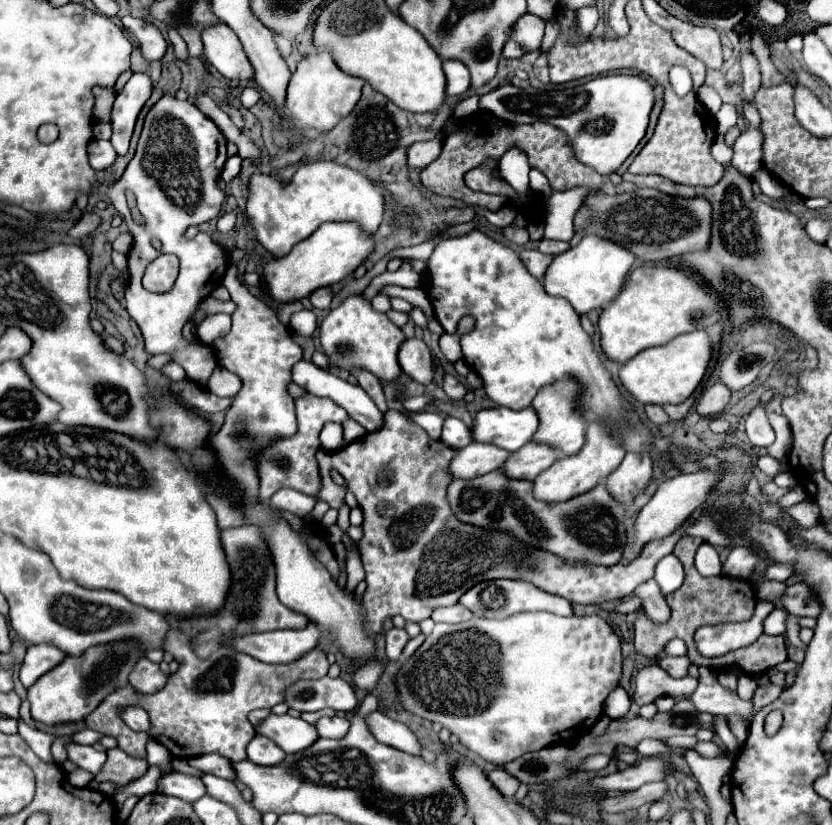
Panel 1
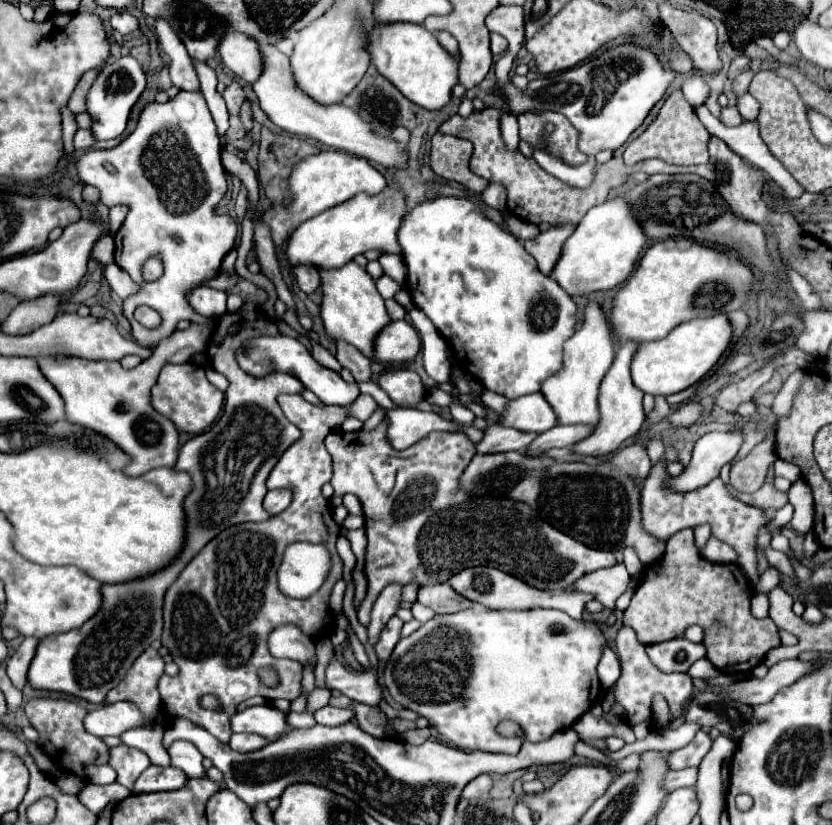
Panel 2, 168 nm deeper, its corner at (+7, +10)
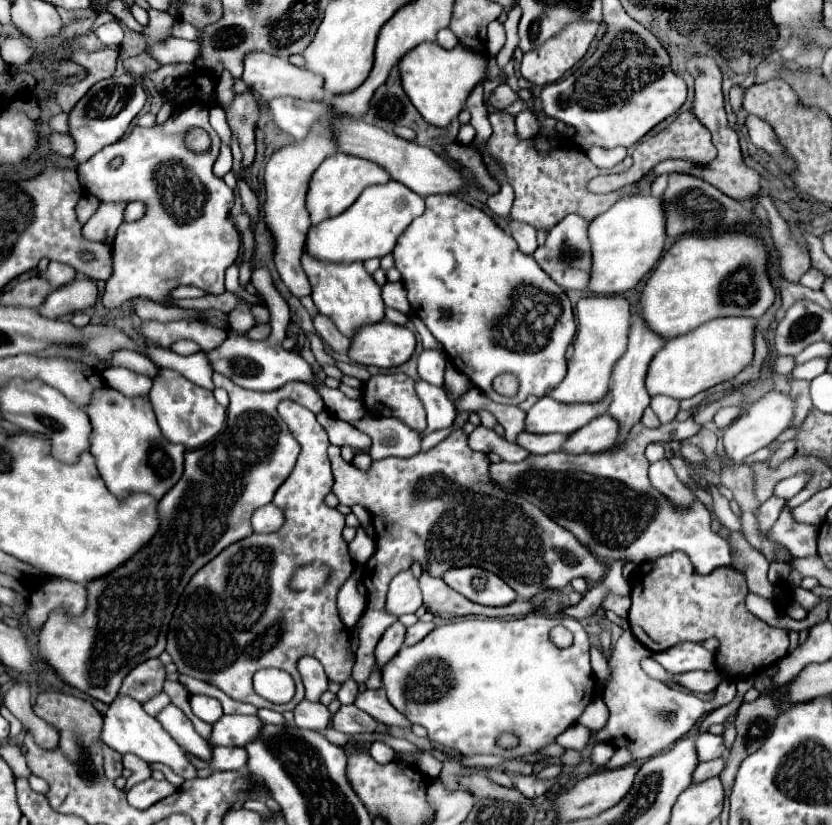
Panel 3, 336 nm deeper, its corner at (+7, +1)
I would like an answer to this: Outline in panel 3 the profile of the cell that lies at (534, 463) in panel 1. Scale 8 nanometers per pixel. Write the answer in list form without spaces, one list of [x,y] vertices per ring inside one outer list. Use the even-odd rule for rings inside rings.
[[[604,413],[592,419],[582,429],[568,435],[568,439],[562,445],[562,451],[570,455],[608,451],[612,443],[616,443],[616,431],[618,431],[616,423],[612,423],[612,419],[608,419],[608,415]]]

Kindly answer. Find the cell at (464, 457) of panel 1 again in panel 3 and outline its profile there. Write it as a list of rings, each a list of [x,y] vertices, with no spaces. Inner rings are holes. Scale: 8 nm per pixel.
[[[520,433],[516,443],[534,453],[534,455],[546,455],[546,453],[552,453],[552,451],[560,451],[560,445],[564,443],[564,437],[566,435],[534,435],[534,433]]]

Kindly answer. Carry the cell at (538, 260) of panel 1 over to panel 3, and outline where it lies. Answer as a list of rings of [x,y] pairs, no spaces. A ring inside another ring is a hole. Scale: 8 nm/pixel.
[[[568,215],[556,227],[548,231],[546,243],[540,245],[532,257],[536,263],[546,271],[546,275],[560,285],[562,289],[584,289],[588,283],[588,267],[590,267],[590,251],[588,251],[588,237],[586,237],[588,221],[578,215]]]

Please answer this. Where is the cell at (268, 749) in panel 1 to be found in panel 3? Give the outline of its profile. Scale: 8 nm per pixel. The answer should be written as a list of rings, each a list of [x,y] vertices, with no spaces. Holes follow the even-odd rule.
[[[214,747],[210,767],[216,771],[240,771],[248,763],[244,747]]]

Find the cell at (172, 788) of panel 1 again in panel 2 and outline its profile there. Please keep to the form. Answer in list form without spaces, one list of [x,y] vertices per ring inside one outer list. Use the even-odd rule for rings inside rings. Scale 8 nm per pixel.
[[[148,766],[136,780],[132,792],[134,794],[148,794],[148,792],[162,792],[162,790],[176,790],[186,784],[186,776],[180,768],[174,766]]]

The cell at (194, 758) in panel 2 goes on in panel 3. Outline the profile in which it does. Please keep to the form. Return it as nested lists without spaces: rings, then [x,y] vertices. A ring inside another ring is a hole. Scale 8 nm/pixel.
[[[118,695],[116,701],[110,703],[110,707],[104,715],[104,725],[102,725],[100,739],[102,739],[102,743],[106,743],[110,749],[114,749],[118,753],[134,753],[134,755],[142,757],[148,763],[168,765],[176,775],[180,775],[184,779],[194,779],[196,777],[196,767],[190,763],[184,749],[164,731],[160,721],[150,717],[142,709],[142,705],[132,697]]]

